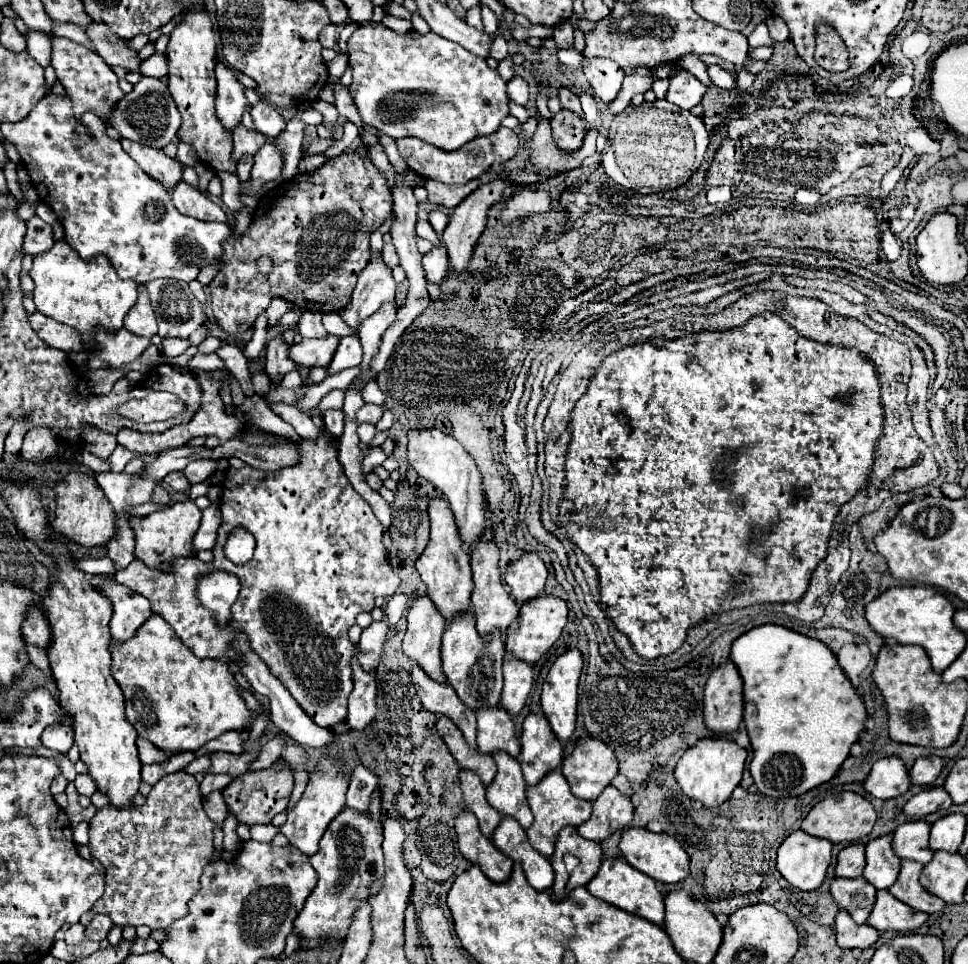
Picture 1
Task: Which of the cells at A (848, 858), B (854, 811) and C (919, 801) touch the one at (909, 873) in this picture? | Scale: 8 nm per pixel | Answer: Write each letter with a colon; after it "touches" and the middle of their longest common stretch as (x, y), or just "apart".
A: apart
B: apart
C: apart

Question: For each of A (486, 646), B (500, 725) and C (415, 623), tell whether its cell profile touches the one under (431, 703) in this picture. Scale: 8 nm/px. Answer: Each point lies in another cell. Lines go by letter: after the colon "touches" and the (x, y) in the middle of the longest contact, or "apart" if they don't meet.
A: touches (459, 697)
B: touches (476, 728)
C: touches (426, 673)

